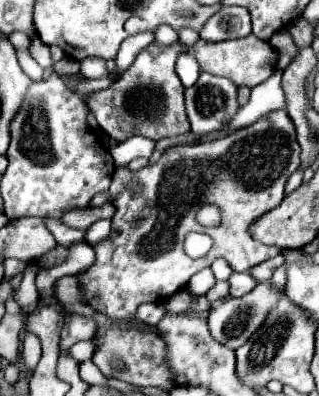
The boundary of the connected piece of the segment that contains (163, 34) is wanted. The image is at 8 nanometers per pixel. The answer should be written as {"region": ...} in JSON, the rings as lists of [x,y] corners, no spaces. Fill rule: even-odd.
{"region":[[[161,25],[155,33],[155,43],[161,47],[169,47],[171,43],[177,43],[177,39],[179,39],[179,35],[169,25]]]}

